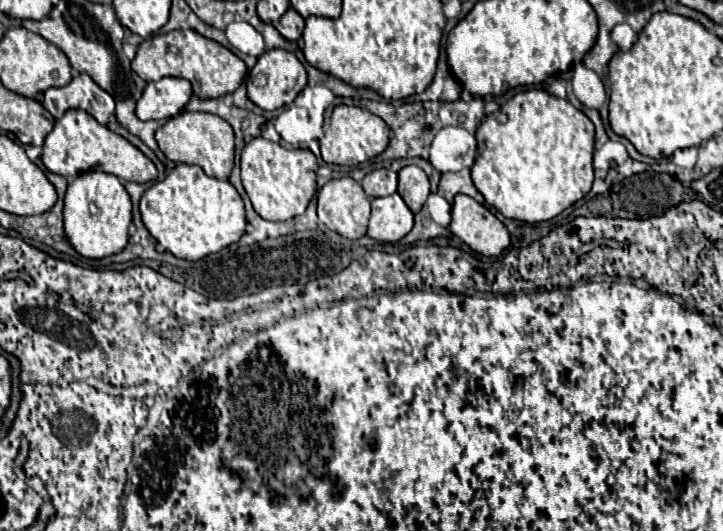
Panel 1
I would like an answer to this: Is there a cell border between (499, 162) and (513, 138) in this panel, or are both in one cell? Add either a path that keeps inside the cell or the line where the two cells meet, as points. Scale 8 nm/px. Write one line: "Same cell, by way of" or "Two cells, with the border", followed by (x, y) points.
Same cell, by way of (514, 154)

